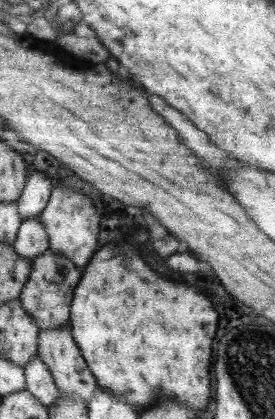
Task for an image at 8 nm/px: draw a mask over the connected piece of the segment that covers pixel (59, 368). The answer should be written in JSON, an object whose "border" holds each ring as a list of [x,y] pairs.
{"border":[[[70,325],[55,330],[40,330],[38,357],[49,368],[59,394],[79,396],[85,403],[91,401],[95,396],[96,390],[99,388],[96,376],[92,374],[87,360],[83,358],[81,350],[71,336]]]}

